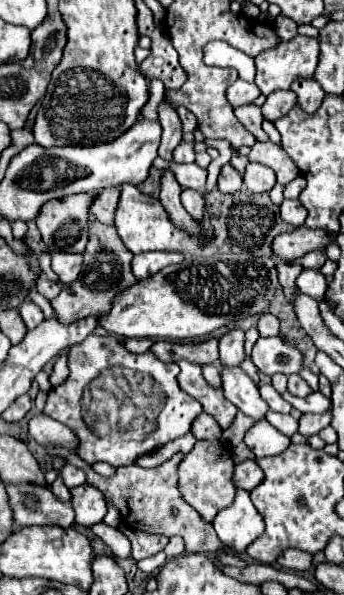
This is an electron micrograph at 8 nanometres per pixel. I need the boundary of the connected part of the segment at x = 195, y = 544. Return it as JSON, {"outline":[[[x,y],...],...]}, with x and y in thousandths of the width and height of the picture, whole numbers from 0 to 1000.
{"outline":[[[131,750],[131,756],[142,760],[148,770],[183,770],[189,776],[235,787],[253,800],[253,813],[288,820],[305,830],[311,847],[328,847],[334,857],[352,867],[352,877],[381,887],[381,891],[404,891],[404,894],[433,894],[433,897],[474,897],[474,901],[526,901],[538,908],[538,928],[637,928],[654,924],[654,918],[637,911],[613,877],[596,877],[578,861],[549,850],[520,820],[515,820],[515,783],[532,773],[532,763],[515,760],[509,766],[497,766],[485,776],[474,776],[456,787],[410,787],[398,780],[381,783],[346,783],[334,790],[328,800],[305,803],[270,793],[270,787],[247,776],[235,776],[235,770],[224,770],[218,760],[206,760],[201,753],[177,753],[177,750]]]}

